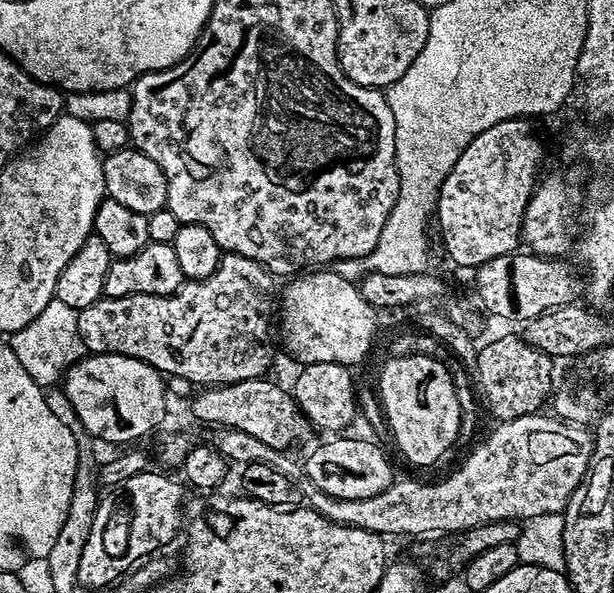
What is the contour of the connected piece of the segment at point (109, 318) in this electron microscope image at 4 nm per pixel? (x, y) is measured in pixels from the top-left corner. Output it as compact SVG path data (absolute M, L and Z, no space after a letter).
M230 252L221 255L218 270L214 270L214 274L210 274L210 278L189 280L178 291L169 296L155 296L154 294L134 294L122 298L104 296L98 302L94 302L94 306L79 309L77 314L78 332L89 353L103 354L109 352L119 356L133 356L150 366L154 366L165 377L178 375L188 378L195 386L219 386L221 384L237 384L243 380L259 380L269 375L268 367L272 364L272 336L274 340L274 292L272 296L272 283L274 283L274 277L267 268L263 268L261 264L246 258L242 254Z

